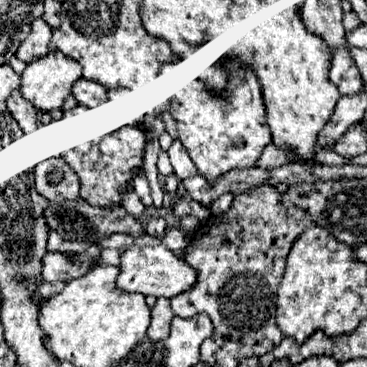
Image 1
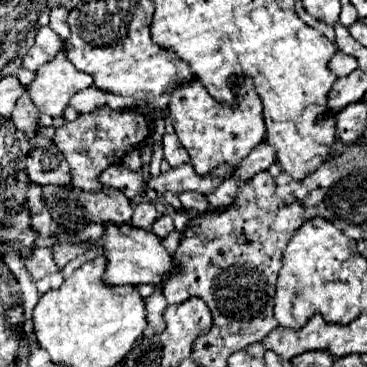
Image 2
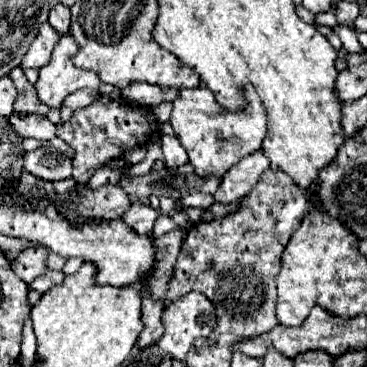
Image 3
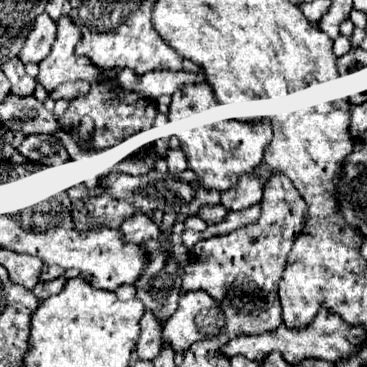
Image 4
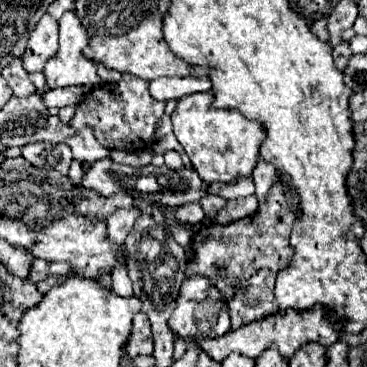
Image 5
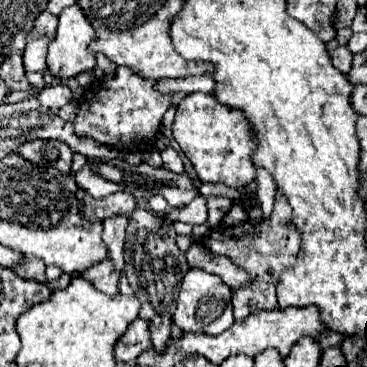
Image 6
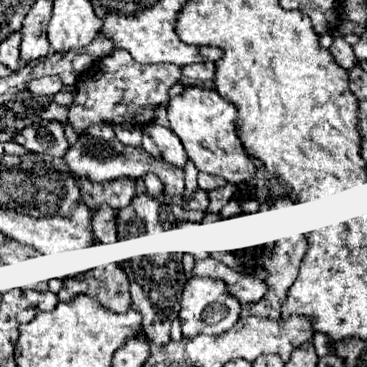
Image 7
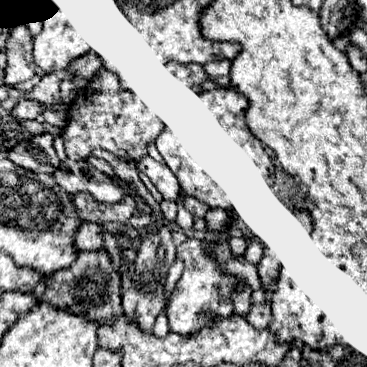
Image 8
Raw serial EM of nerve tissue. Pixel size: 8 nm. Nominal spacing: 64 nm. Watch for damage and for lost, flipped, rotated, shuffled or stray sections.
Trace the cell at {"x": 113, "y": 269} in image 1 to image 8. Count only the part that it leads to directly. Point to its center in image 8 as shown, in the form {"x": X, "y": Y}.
{"x": 47, "y": 354}

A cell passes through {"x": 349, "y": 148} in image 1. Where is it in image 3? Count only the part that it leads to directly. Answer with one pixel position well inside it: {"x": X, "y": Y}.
{"x": 355, "y": 115}

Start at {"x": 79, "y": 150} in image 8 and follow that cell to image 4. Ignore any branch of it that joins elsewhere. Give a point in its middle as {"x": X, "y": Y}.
{"x": 121, "y": 120}

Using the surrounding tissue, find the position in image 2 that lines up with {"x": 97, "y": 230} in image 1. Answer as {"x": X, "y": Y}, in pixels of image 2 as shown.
{"x": 90, "y": 217}

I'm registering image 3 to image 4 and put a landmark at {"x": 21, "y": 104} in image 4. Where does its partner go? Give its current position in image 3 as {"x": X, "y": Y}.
{"x": 25, "y": 112}

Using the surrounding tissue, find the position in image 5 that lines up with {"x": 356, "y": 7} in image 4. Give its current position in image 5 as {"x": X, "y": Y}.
{"x": 360, "y": 15}

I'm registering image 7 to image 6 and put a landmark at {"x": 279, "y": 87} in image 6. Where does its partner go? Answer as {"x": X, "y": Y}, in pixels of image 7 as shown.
{"x": 277, "y": 79}

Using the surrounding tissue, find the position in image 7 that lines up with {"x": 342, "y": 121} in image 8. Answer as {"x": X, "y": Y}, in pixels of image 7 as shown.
{"x": 330, "y": 118}

